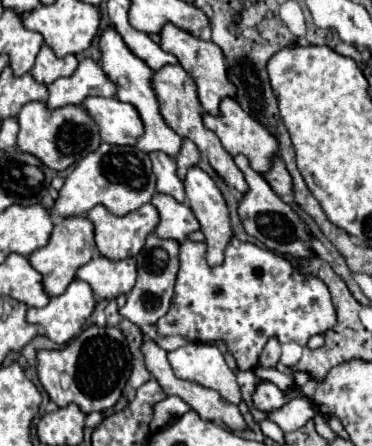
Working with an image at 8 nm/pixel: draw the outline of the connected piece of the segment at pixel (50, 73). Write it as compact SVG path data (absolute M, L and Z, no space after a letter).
M42 46L38 56L36 56L36 62L30 70L30 74L34 76L36 82L40 84L52 84L56 78L62 78L62 76L70 76L78 66L78 60L76 56L64 56L64 58L56 58L56 54L48 48L48 46Z

